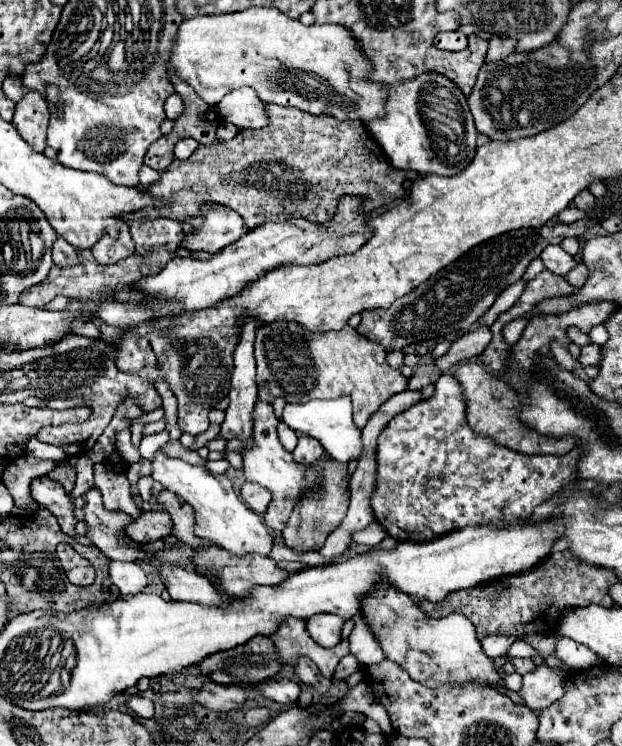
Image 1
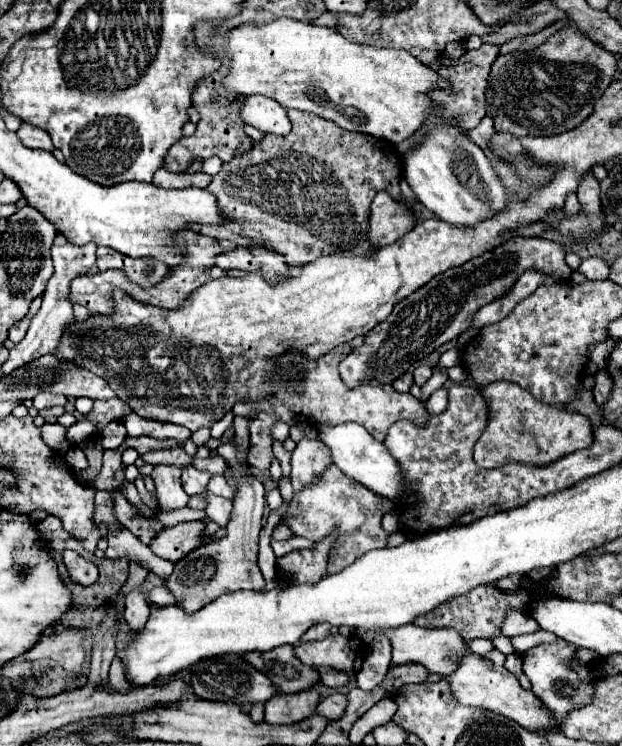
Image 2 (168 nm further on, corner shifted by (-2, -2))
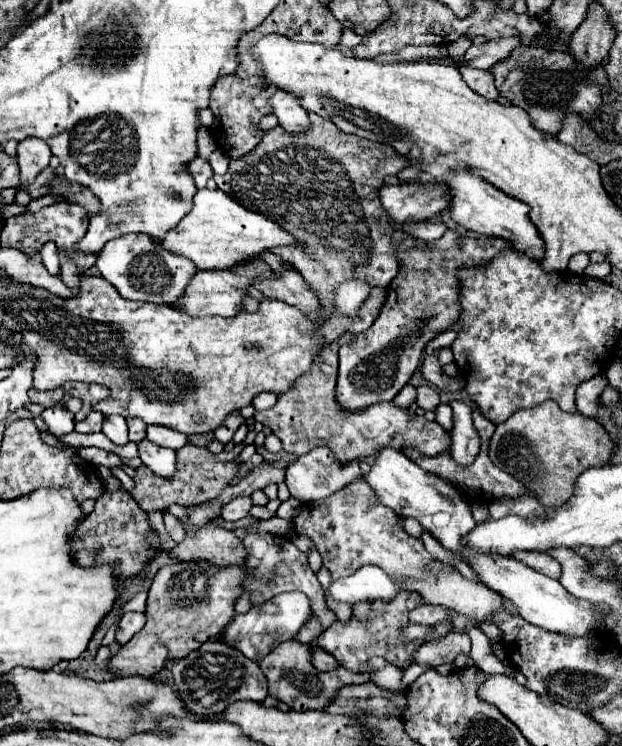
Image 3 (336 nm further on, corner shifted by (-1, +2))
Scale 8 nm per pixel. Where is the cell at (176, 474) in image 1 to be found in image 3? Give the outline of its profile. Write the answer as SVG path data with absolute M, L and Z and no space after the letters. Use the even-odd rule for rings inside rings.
M236 497L222 509L222 519L224 521L240 521L250 513L252 499L250 497Z

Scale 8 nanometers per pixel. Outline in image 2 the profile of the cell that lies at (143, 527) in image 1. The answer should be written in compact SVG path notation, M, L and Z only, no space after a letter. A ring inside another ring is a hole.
M185 521L177 523L173 527L163 527L149 543L149 549L169 561L177 561L179 557L185 557L191 549L199 547L201 535L203 535L205 523L201 521Z

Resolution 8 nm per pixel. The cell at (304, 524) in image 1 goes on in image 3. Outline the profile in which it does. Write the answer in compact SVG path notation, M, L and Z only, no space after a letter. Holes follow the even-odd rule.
M250 533L244 539L244 547L248 553L248 575L244 579L244 589L250 591L250 601L252 605L262 605L262 601L270 601L272 597L276 597L282 591L302 591L304 595L308 595L310 605L312 605L312 617L310 621L316 621L322 629L300 629L300 633L294 635L296 641L300 643L312 643L316 641L316 637L328 629L328 625L332 625L336 621L336 615L326 607L326 599L324 599L324 589L320 587L316 575L310 571L310 567L306 565L308 557L304 553L300 553L296 549L296 545L287 537L278 537L272 533Z

